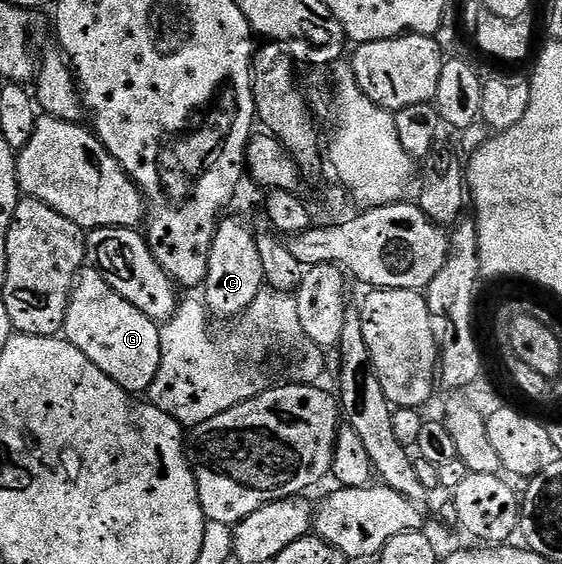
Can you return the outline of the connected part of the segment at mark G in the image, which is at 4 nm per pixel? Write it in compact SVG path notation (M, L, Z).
M83 270L74 284L70 308L66 314L65 338L84 357L88 357L108 377L116 380L125 391L149 392L162 364L162 333L159 324L149 319L110 284L101 270Z

